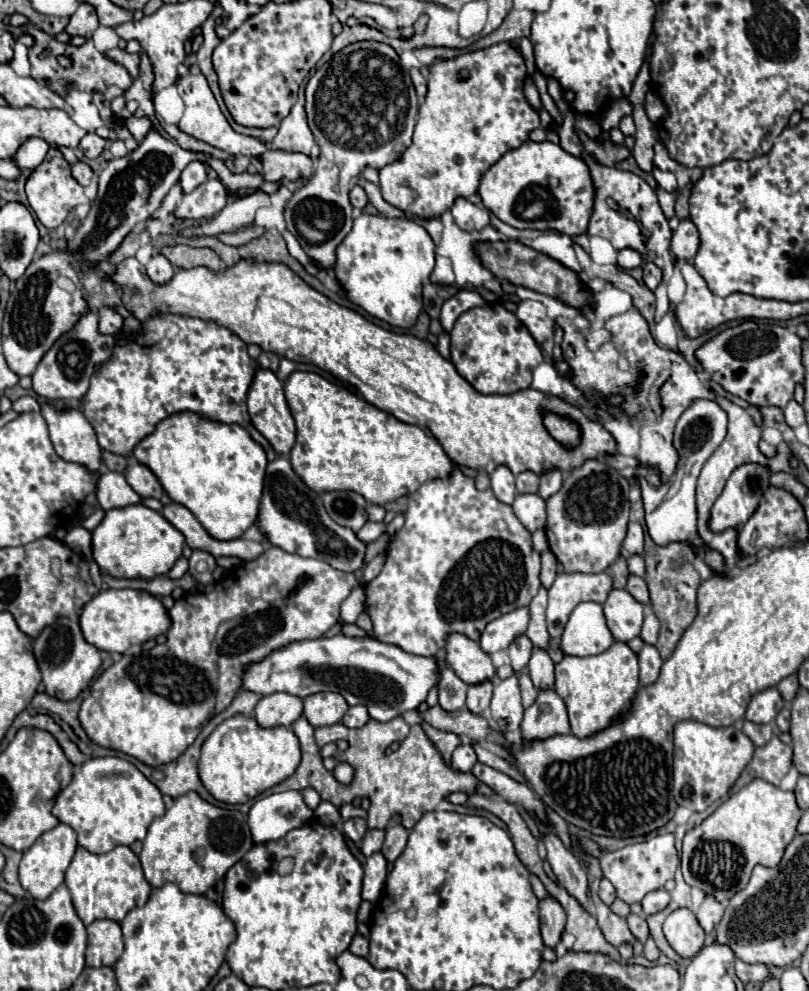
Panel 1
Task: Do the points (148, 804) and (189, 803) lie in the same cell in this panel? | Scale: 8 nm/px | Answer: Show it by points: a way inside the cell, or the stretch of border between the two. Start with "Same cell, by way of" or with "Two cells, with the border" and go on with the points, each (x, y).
Two cells, with the border (142, 841), (144, 841), (144, 838), (146, 837), (150, 824), (156, 818), (159, 818), (160, 816), (163, 816), (166, 813), (167, 806)

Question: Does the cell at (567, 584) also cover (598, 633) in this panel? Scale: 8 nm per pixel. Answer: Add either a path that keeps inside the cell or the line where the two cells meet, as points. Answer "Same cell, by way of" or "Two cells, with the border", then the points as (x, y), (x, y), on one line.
Two cells, with the border (560, 640), (566, 624), (578, 604), (590, 601), (603, 605)

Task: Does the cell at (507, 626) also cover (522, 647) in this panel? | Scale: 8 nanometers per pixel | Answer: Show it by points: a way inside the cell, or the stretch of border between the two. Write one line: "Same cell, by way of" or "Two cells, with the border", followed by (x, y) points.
Two cells, with the border (509, 664), (510, 658), (508, 658), (508, 648), (510, 647), (510, 644), (518, 636), (521, 636), (522, 634), (526, 633)

